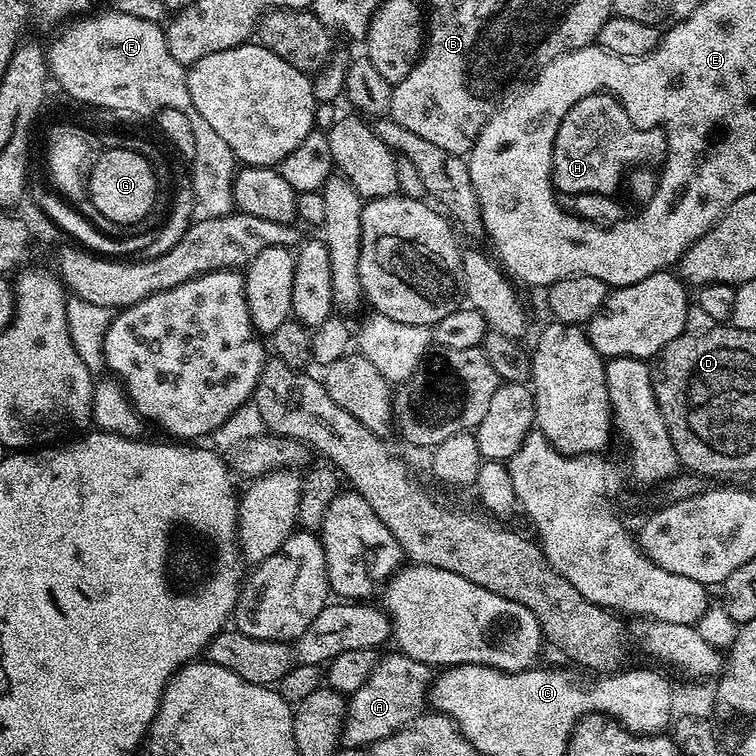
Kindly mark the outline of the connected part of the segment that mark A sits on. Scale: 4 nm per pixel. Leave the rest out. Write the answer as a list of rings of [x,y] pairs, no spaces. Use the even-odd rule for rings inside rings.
[[[392,650],[389,656],[381,655],[364,685],[347,697],[344,729],[340,735],[341,745],[345,748],[363,749],[411,724],[425,711],[428,689],[431,688],[433,679],[434,672],[429,665],[405,656],[399,650]]]

